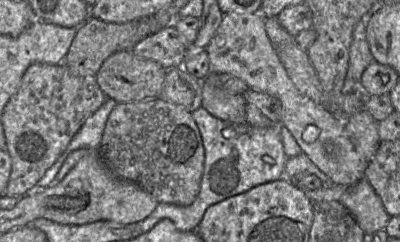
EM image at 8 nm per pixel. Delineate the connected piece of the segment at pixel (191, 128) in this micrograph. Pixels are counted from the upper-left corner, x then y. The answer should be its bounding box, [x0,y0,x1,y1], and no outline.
[98,98,205,206]

